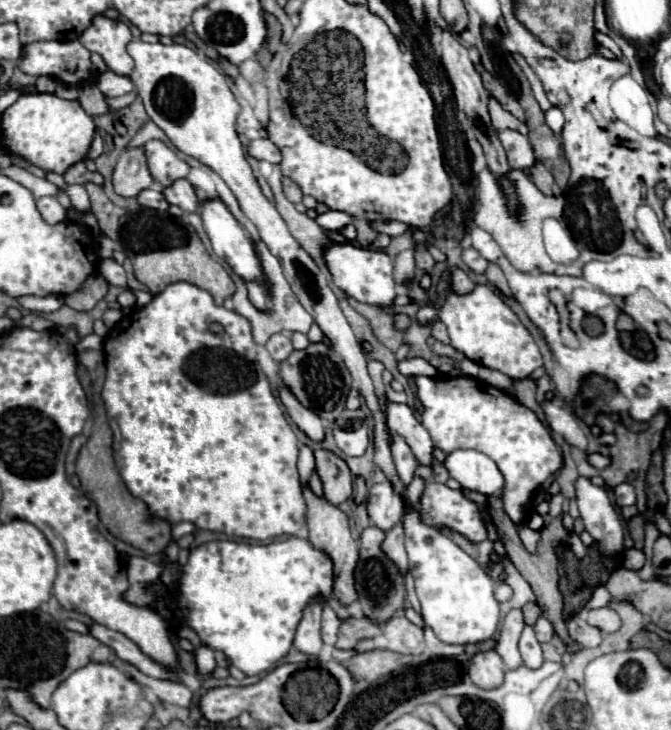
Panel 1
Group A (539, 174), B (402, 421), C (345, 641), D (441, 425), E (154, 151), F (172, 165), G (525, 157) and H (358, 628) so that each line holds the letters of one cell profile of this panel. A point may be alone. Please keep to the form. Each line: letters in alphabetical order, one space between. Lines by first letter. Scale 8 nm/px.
A
B
C H
D
E F
G

